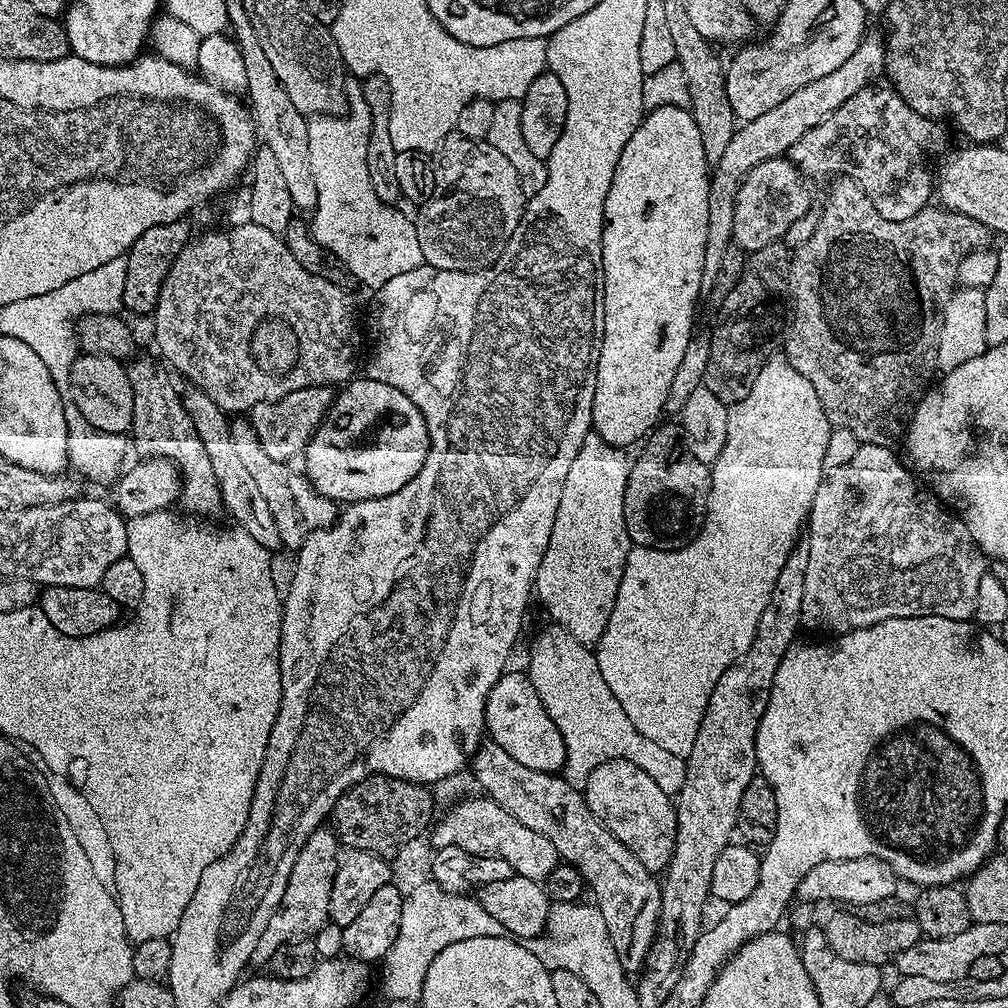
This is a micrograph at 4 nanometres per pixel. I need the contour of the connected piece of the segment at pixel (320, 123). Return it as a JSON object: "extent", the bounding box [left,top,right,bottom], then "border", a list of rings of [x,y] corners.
{"extent":[308,94,424,290],"border":[[[359,94],[351,97],[346,114],[311,117],[308,169],[314,174],[318,192],[316,207],[310,216],[312,237],[348,267],[353,281],[360,283],[361,280],[369,290],[375,290],[397,274],[414,270],[424,259],[415,223],[403,224],[403,214],[395,212],[393,205],[380,201],[370,184],[366,166],[370,128],[370,112]]]}

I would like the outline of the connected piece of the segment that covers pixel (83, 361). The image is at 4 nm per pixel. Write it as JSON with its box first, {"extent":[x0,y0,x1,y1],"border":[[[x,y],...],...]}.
{"extent":[67,352,134,434],"border":[[[84,352],[71,361],[67,383],[72,384],[71,403],[92,428],[100,432],[121,434],[131,429],[134,394],[130,390],[128,369],[121,361],[109,356],[100,356],[96,352]]]}

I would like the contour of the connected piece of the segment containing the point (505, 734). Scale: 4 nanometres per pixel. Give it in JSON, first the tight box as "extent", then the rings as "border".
{"extent":[484,671,566,773],"border":[[[505,671],[504,675],[494,682],[484,707],[484,727],[487,735],[514,762],[522,762],[522,766],[530,766],[530,770],[559,773],[566,758],[566,742],[562,742],[562,734],[558,726],[546,714],[542,706],[542,698],[538,698],[538,690],[534,690],[532,681],[523,671]]]}

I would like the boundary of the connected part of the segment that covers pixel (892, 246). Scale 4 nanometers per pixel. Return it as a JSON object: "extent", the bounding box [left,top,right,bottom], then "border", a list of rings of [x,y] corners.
{"extent":[782,179,990,448],"border":[[[847,179],[833,182],[832,189],[828,192],[828,201],[825,202],[824,209],[820,212],[820,221],[814,224],[810,238],[801,248],[791,253],[788,273],[790,319],[787,321],[786,335],[782,340],[782,354],[790,362],[790,366],[794,366],[794,370],[798,370],[798,374],[802,374],[802,378],[806,378],[810,386],[814,386],[822,402],[822,410],[828,416],[833,429],[845,428],[860,444],[892,448],[899,440],[901,443],[905,439],[908,423],[912,421],[914,410],[937,375],[938,338],[944,321],[944,307],[948,305],[948,299],[957,287],[958,269],[962,258],[966,258],[966,254],[974,250],[989,247],[990,233],[986,226],[982,226],[982,222],[963,216],[961,212],[945,210],[940,206],[924,208],[918,214],[914,214],[914,218],[906,218],[902,222],[890,222],[890,218],[882,218],[882,214],[878,214],[874,202],[870,202],[867,191],[863,187],[855,179]]]}

